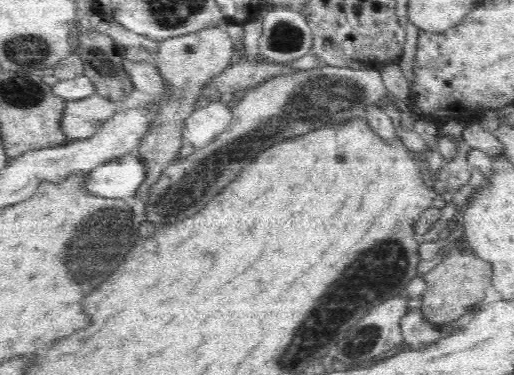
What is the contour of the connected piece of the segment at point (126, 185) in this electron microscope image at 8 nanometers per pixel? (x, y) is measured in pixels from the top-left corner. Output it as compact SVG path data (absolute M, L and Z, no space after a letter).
M129 153L123 158L114 158L104 162L87 172L87 180L85 180L83 187L94 196L130 200L143 180L145 180L145 162L143 162L143 159L137 158L136 155L131 156L131 153Z

